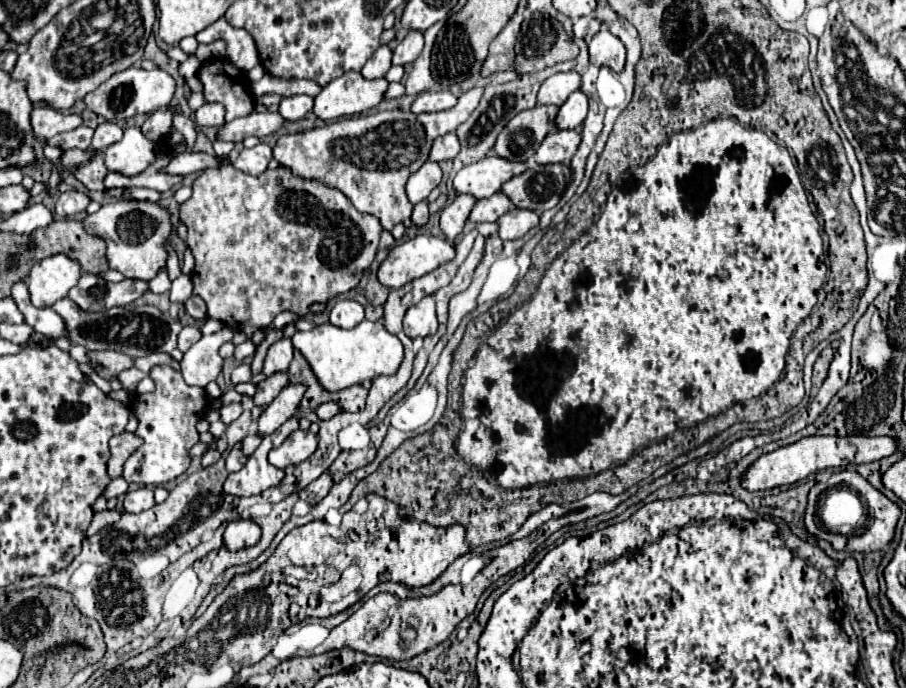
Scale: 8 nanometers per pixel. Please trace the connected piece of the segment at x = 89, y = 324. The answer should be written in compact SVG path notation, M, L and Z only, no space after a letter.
M58 300L54 304L54 310L66 320L66 328L70 328L70 342L80 344L88 350L116 350L122 354L128 354L132 358L136 356L148 356L154 352L172 352L176 348L178 332L182 330L180 320L170 318L154 308L154 306L124 306L124 308L110 308L106 312L84 312L80 310L72 300Z

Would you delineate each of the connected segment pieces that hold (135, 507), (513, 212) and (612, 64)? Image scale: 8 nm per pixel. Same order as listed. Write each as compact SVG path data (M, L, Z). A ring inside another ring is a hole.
M134 488L130 492L126 492L124 496L124 510L126 512L144 512L148 508L152 508L154 502L154 494L152 488Z
M510 208L498 220L498 234L502 240L522 238L532 226L538 224L538 212L526 212L520 208Z
M606 26L600 28L600 32L588 42L590 62L598 66L606 66L614 72L620 72L626 62L626 48L622 48L622 42L610 34Z

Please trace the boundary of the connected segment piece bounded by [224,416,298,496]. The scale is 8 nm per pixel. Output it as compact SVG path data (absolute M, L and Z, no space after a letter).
M288 418L282 428L262 438L262 444L256 448L256 452L248 458L246 466L238 472L232 472L226 482L224 490L234 496L256 496L272 486L278 486L284 472L280 468L274 468L268 462L268 452L272 448L278 448L294 430L298 430L298 418Z

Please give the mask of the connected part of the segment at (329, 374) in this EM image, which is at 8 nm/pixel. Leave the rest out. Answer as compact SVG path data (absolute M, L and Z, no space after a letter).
M362 320L356 328L350 330L326 322L314 326L308 332L296 332L292 336L292 344L308 360L316 380L326 392L338 392L348 386L362 384L364 380L372 380L376 376L396 374L400 362L404 360L402 342L394 334L390 334L380 320L378 322Z

